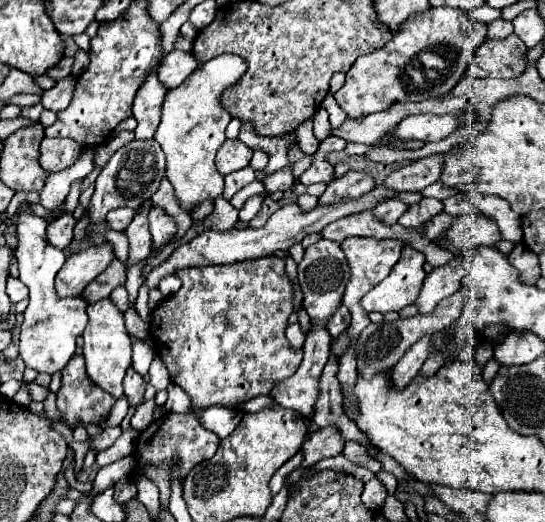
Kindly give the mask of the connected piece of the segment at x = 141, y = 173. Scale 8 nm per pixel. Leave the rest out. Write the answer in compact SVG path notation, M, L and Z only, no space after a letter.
M132 140L126 146L122 146L120 150L116 150L114 156L108 160L108 164L102 168L100 176L96 178L96 190L92 194L90 210L88 210L88 216L90 216L88 237L81 247L72 253L90 246L98 246L106 240L114 246L116 258L126 262L126 258L128 258L128 238L124 234L112 232L106 226L106 214L114 208L120 208L120 206L134 206L134 208L140 206L148 196L152 196L158 190L158 184L164 178L164 172L166 172L164 152L152 140Z

